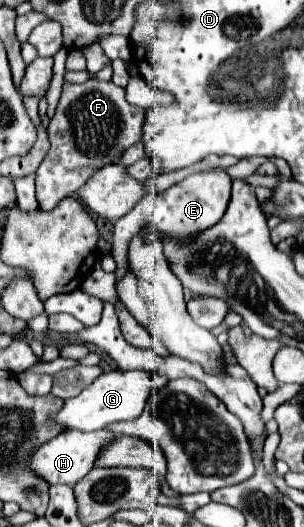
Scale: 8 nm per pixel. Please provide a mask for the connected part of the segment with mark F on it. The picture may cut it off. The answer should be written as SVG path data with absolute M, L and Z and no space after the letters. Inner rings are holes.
M89 78L83 84L65 84L55 116L47 126L51 142L37 170L37 200L39 206L53 208L61 198L77 194L77 190L103 166L115 164L127 148L141 142L145 124L145 110L131 106L125 100L125 90L113 82ZM77 168L89 168L93 172L73 172Z

